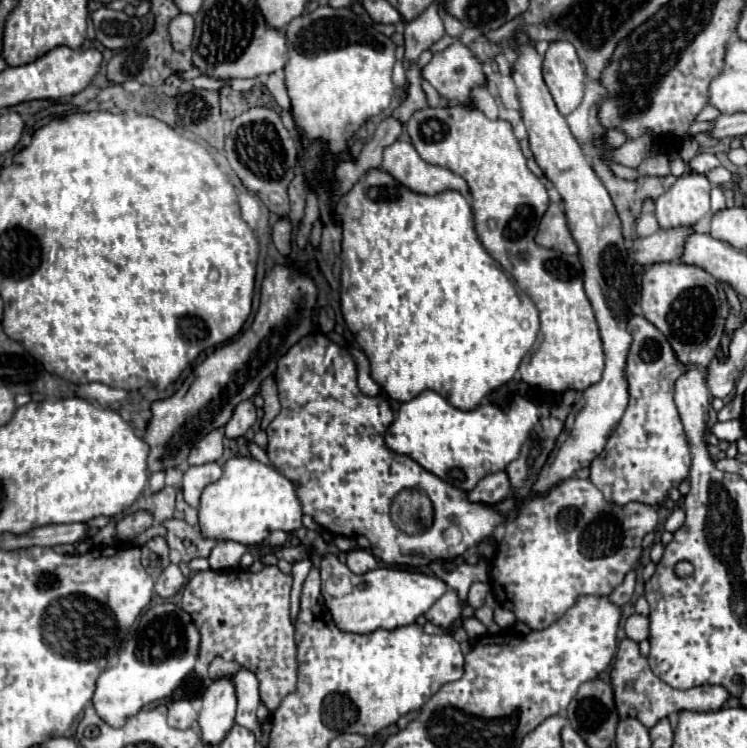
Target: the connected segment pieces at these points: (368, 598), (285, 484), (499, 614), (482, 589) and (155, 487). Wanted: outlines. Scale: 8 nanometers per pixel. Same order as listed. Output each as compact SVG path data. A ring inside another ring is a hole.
M325 553L321 557L319 571L321 571L321 595L325 599L325 605L335 625L345 633L373 633L379 627L395 629L401 625L411 625L421 615L425 615L429 607L447 591L447 585L441 579L423 573L399 571L391 567L379 567L365 575L355 575L333 553ZM341 577L347 577L351 583L351 591L347 595L335 595L329 591L329 581Z
M233 457L225 463L223 475L219 481L207 485L201 495L201 505L199 505L199 531L205 539L215 539L215 541L237 541L243 545L255 545L261 543L271 531L297 531L301 527L301 503L295 497L295 483L287 481L275 467L263 465L253 457Z
M497 607L497 609L495 609L495 621L497 621L501 627L513 627L513 625L517 623L517 617L515 617L511 611L507 611L507 609L503 609L503 607Z
M473 583L469 589L469 605L473 609L479 609L485 603L485 597L489 593L489 585L487 583Z
M159 471L159 473L151 473L149 475L149 481L147 481L147 491L149 493L157 493L163 489L163 481L165 481L165 473Z

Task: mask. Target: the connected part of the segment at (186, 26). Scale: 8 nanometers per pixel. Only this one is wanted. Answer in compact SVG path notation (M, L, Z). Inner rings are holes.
M179 13L175 17L175 21L171 21L169 33L171 33L171 43L173 43L173 49L175 51L185 53L191 47L193 29L195 29L195 23L193 23L193 17L191 15Z

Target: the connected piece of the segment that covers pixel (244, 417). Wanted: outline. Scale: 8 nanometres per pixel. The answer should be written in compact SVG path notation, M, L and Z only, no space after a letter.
M243 401L235 407L233 417L229 419L229 423L225 425L225 437L227 439L239 439L247 433L247 429L255 423L257 415L255 415L255 405L253 401Z

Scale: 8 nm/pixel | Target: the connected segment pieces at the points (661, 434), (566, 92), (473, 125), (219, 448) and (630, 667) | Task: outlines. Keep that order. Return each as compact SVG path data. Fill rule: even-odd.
M633 315L627 329L633 335L625 365L629 405L605 449L593 459L589 479L611 503L627 505L629 501L641 501L661 505L667 493L687 479L691 465L689 445L673 403L673 387L685 373L685 365L677 359L667 337L645 317Z
M555 41L549 45L543 73L561 115L569 115L579 107L585 89L585 69L569 41Z
M455 105L455 107L427 107L415 111L407 121L407 133L411 143L415 145L417 153L433 165L441 165L451 169L453 173L461 175L471 189L473 197L473 213L475 213L475 227L481 237L485 249L501 263L505 271L517 281L517 285L533 299L539 309L541 317L541 331L537 335L535 345L523 357L519 365L521 379L529 385L537 385L545 391L563 393L567 389L585 391L587 387L595 385L603 373L603 347L599 337L599 327L593 315L593 307L583 289L583 269L579 255L563 255L551 249L545 249L533 241L535 227L533 219L541 219L547 211L549 197L545 185L529 171L527 159L519 149L519 141L513 135L513 127L509 121L501 119L487 119L483 111L469 107L469 105ZM489 221L495 221L495 229L489 229Z
M221 429L211 431L207 437L203 437L195 449L191 449L189 453L189 465L203 465L203 463L211 463L217 461L223 453L223 433Z
M627 637L619 643L617 655L615 655L615 663L611 669L611 687L613 687L619 717L639 719L647 729L651 729L657 721L665 719L673 711L685 711L685 709L687 711L717 711L731 699L729 691L721 685L703 685L703 687L693 687L685 691L669 687L659 677L655 677L647 659L639 653L639 643Z

